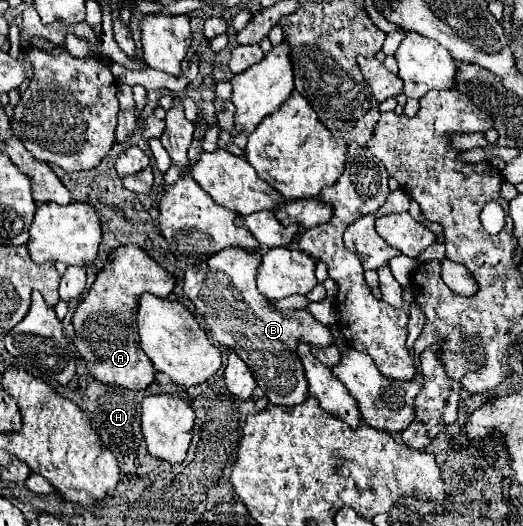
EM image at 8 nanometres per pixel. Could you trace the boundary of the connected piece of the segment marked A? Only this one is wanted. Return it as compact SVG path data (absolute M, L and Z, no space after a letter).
M128 244L128 246L118 246L108 254L108 260L104 268L96 274L94 284L90 286L86 298L78 304L74 316L72 316L72 326L76 330L74 344L84 358L90 374L102 382L102 384L118 384L130 390L142 390L154 382L154 366L148 362L148 356L138 344L138 330L136 330L136 306L138 298L144 292L150 292L154 296L166 298L174 288L174 278L170 272L166 272L160 264L156 264L140 246Z

